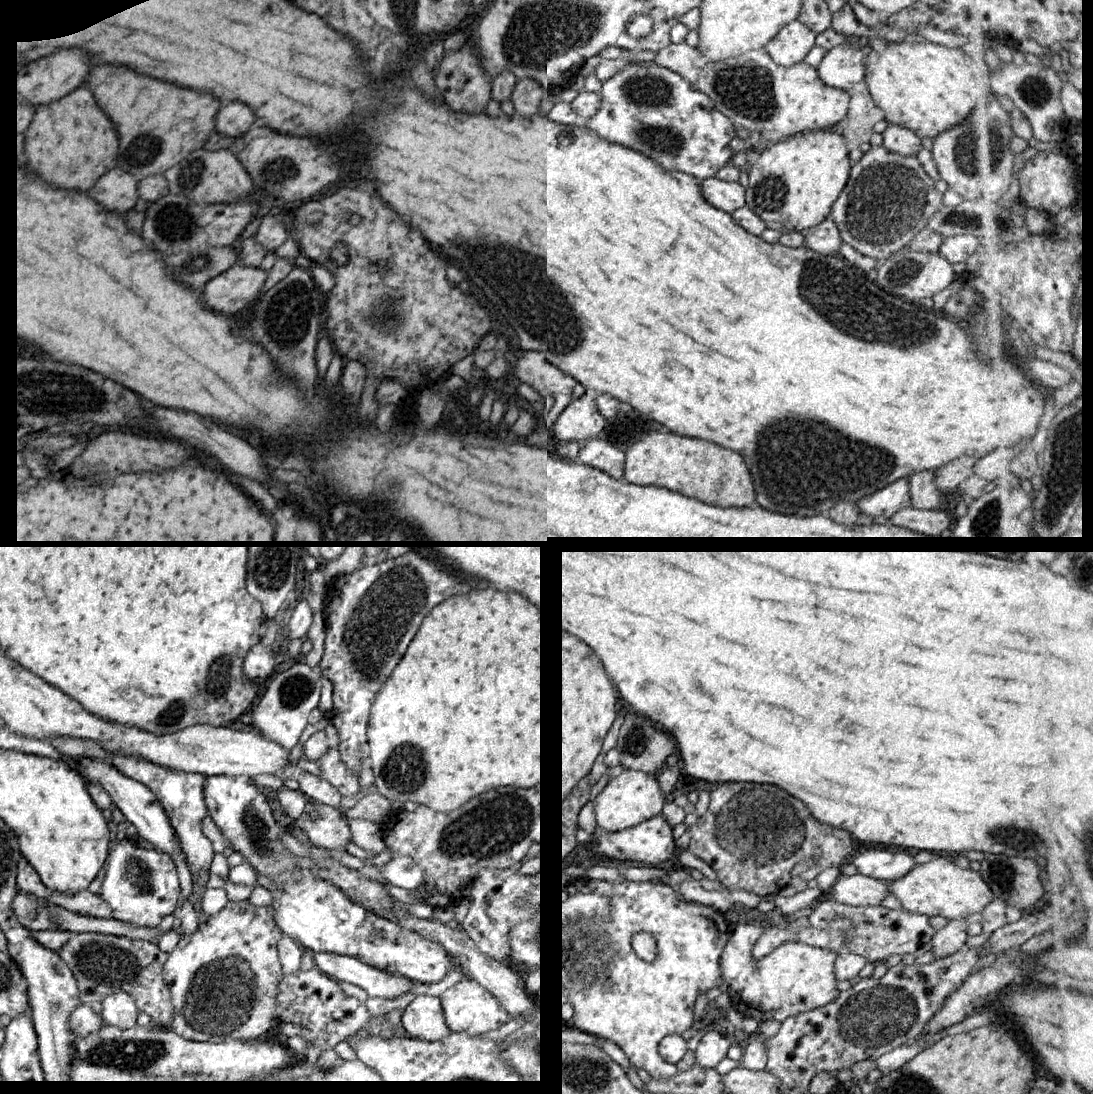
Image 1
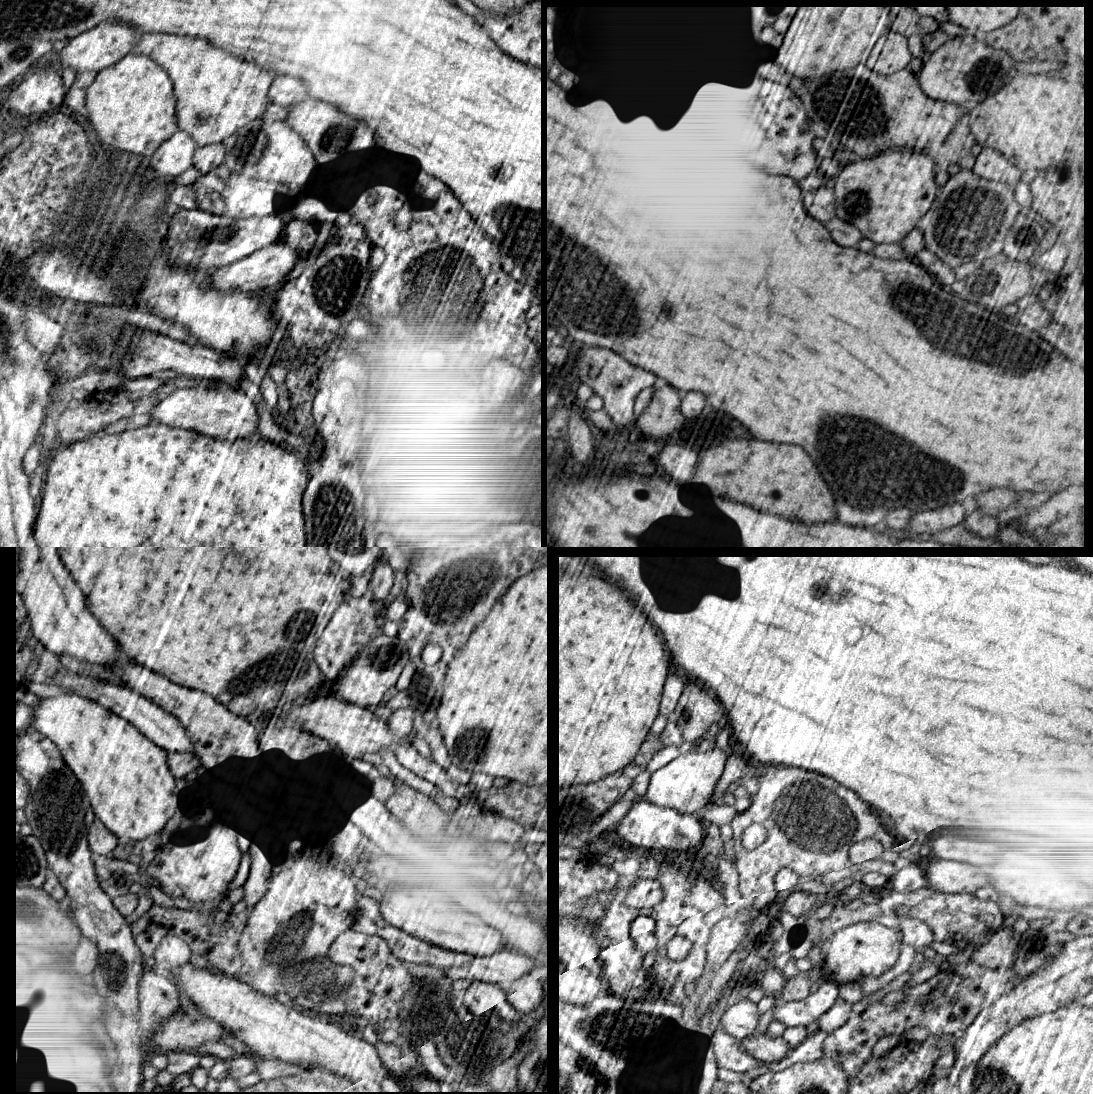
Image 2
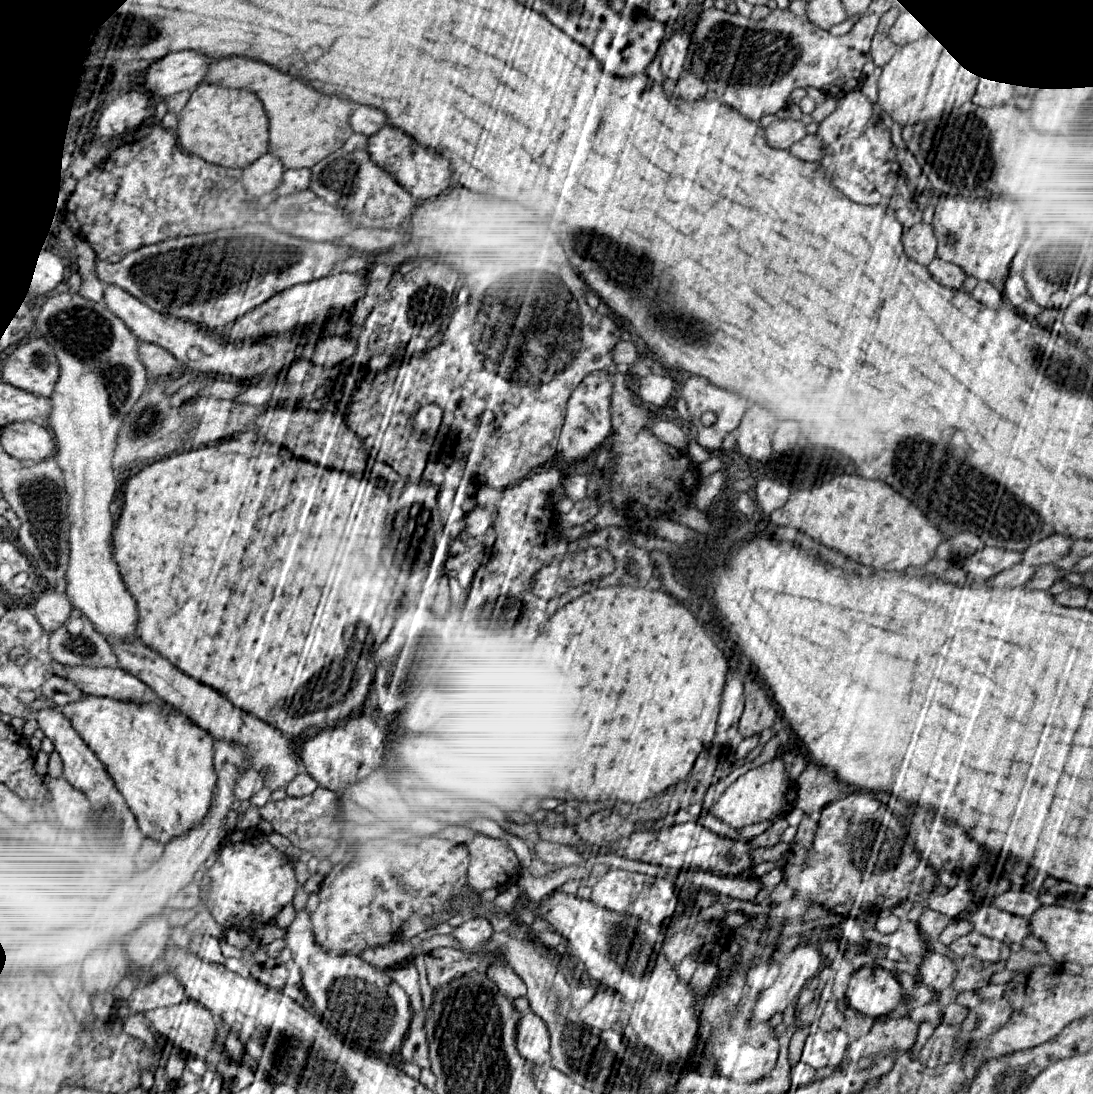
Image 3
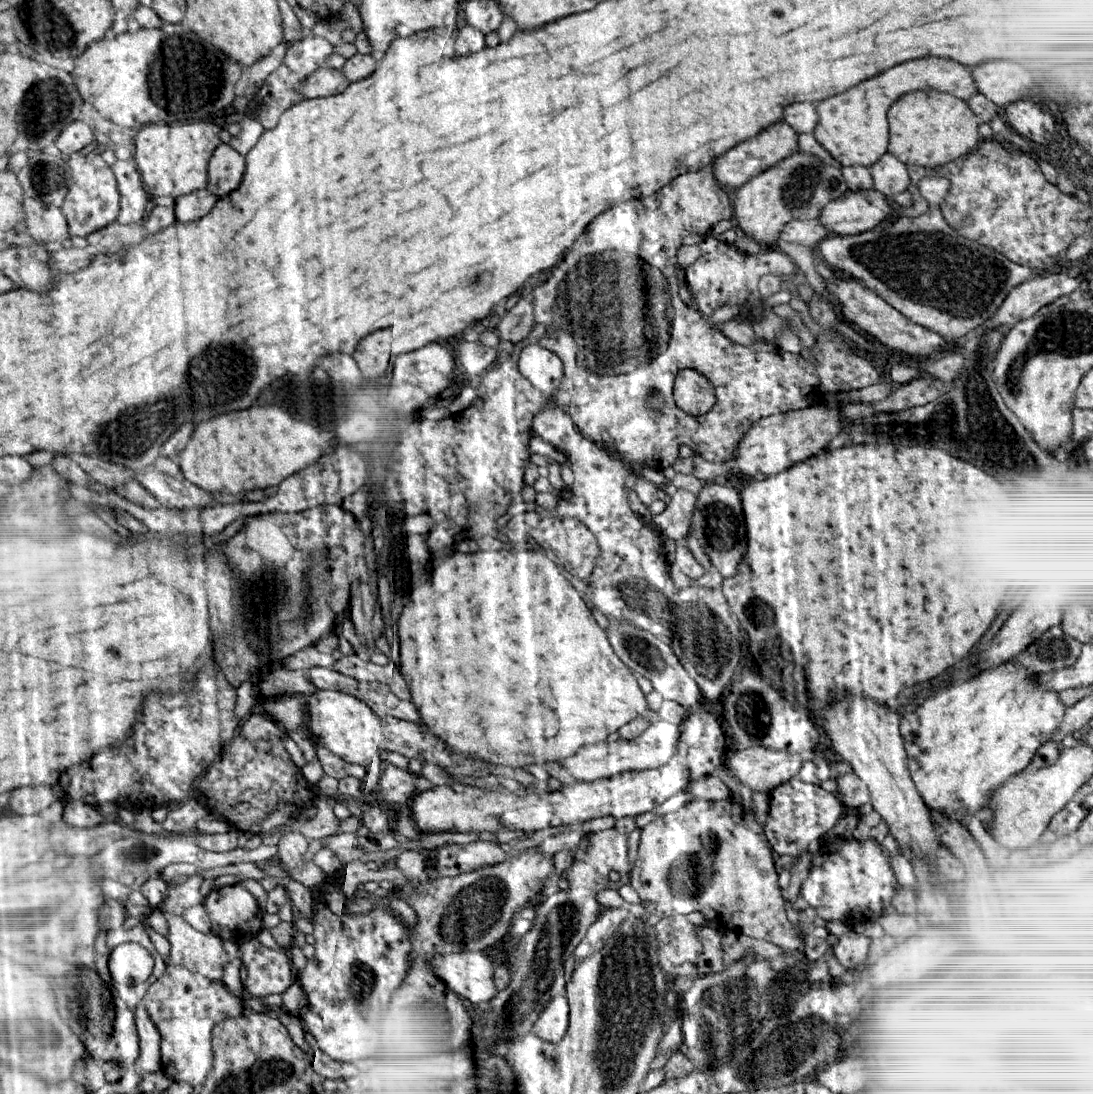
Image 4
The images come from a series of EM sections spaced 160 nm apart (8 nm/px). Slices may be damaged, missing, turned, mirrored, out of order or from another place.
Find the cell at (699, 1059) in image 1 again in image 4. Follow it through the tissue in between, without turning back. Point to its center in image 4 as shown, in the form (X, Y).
(269, 973)

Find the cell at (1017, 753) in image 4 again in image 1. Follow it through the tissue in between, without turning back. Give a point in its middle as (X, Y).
(60, 830)

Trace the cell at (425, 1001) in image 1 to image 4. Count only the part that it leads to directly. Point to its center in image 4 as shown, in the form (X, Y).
(551, 1025)

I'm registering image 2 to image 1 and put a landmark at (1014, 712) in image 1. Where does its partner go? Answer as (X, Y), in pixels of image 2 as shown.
(1065, 725)

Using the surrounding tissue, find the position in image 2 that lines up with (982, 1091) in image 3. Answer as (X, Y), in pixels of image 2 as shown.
(971, 1040)

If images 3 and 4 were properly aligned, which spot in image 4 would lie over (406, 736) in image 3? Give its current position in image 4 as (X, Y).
(706, 723)

